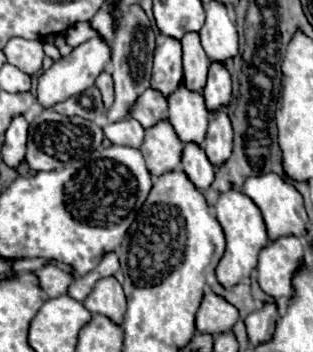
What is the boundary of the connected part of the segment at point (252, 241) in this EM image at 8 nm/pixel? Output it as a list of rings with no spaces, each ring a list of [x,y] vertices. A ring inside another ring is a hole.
[[[229,190],[229,192],[223,192],[219,196],[219,202],[215,204],[215,216],[217,216],[217,220],[219,220],[219,224],[221,224],[223,232],[225,232],[225,238],[227,238],[225,254],[223,254],[223,258],[221,258],[219,266],[217,266],[217,280],[225,288],[233,288],[233,286],[237,286],[241,282],[249,282],[251,272],[257,270],[259,252],[269,242],[265,222],[263,222],[263,216],[261,216],[259,208],[243,192]]]

